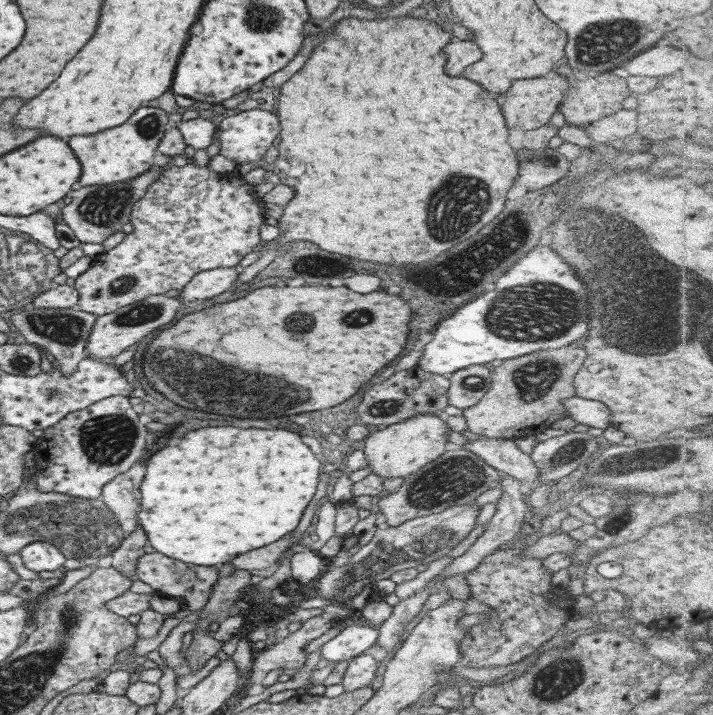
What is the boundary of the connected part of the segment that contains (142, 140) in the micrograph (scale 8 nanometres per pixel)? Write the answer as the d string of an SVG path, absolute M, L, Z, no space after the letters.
M147 104L137 107L133 114L119 126L99 132L95 136L71 136L69 148L77 156L81 168L79 184L81 186L101 186L101 184L115 184L134 179L143 174L153 165L153 151L156 150L163 133L169 129L168 113Z

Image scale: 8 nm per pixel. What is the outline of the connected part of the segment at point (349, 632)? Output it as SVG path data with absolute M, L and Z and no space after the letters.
M358 623L343 628L338 635L325 642L320 648L321 658L329 662L359 656L376 642L378 630Z

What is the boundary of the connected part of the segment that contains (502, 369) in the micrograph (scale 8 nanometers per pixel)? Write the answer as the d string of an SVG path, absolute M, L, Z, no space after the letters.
M569 343L561 348L533 351L527 356L502 360L499 366L490 367L489 388L472 407L462 410L467 430L487 438L523 438L523 436L531 436L541 432L553 422L567 417L568 412L561 406L560 400L574 396L572 380L585 357L586 352L580 343Z

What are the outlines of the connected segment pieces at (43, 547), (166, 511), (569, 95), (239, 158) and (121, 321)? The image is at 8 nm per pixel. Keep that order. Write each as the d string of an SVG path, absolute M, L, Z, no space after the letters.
M32 541L20 549L18 555L23 566L35 573L54 571L66 560L65 554L57 546L46 541Z
M215 426L215 428L199 428L193 432L187 432L183 438L179 438L179 442L175 446L165 446L159 452L155 452L149 460L147 460L147 470L143 476L143 482L139 486L139 514L136 520L139 520L147 542L153 546L153 550L194 566L221 566L223 562L229 562L231 558L249 552L253 548L261 548L267 546L279 538L283 538L287 532L291 532L305 506L309 504L309 500L313 498L315 486L317 486L317 476L319 476L319 460L313 456L313 452L299 440L299 436L295 432L287 432L287 430L261 430L261 428L233 428L233 426Z
M610 72L595 75L594 78L587 78L586 80L573 80L560 103L559 113L562 114L567 125L587 126L589 123L601 120L601 118L621 109L623 99L629 97L629 94L631 93L627 89L626 80L614 76Z
M258 108L228 113L228 116L223 118L219 126L217 126L219 129L218 154L233 160L236 166L243 164L243 162L251 162L251 164L257 166L259 162L262 162L263 154L267 152L267 148L271 146L273 139L278 136L279 124L277 120L276 114Z
M165 293L162 295L151 295L136 303L122 306L113 312L97 316L92 323L91 331L87 335L87 343L85 343L85 357L93 357L99 360L109 360L111 357L117 356L119 352L132 348L144 336L147 336L153 330L161 328L163 324L171 322L175 318L177 308L181 307L183 302L176 293Z

